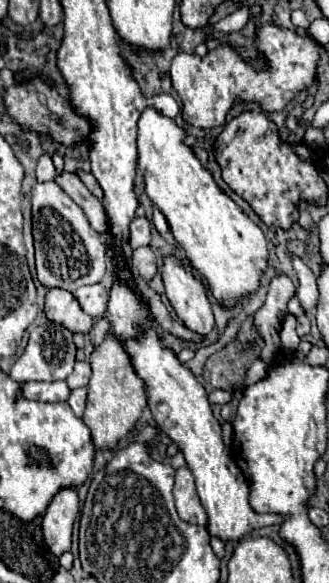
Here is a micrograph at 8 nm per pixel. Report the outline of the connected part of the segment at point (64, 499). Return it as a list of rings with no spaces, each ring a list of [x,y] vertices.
[[[61,488],[47,506],[43,516],[43,536],[55,556],[71,550],[71,530],[79,514],[79,498],[75,488]]]

